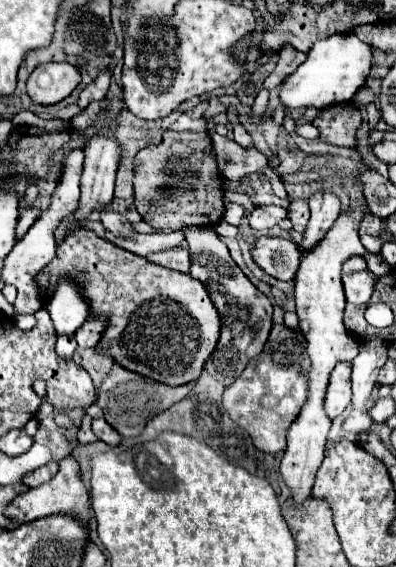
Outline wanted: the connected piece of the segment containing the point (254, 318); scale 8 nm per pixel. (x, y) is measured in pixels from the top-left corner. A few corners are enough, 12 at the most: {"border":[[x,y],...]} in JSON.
{"border":[[182,228],[220,314],[206,370],[224,386],[262,352],[272,302],[212,228]]}

